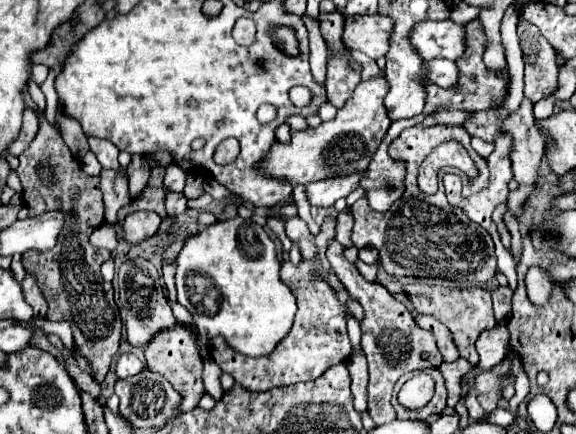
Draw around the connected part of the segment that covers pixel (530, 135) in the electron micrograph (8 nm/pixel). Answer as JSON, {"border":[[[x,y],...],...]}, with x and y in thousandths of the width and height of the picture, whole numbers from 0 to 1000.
{"border":[[[906,230],[903,253],[885,263],[882,276],[868,286],[868,300],[878,300],[892,318],[885,369],[892,387],[892,415],[903,419],[903,433],[882,447],[882,484],[896,493],[906,484],[906,470],[927,438],[934,378],[944,359],[944,318],[934,309],[927,290],[924,235]]]}

